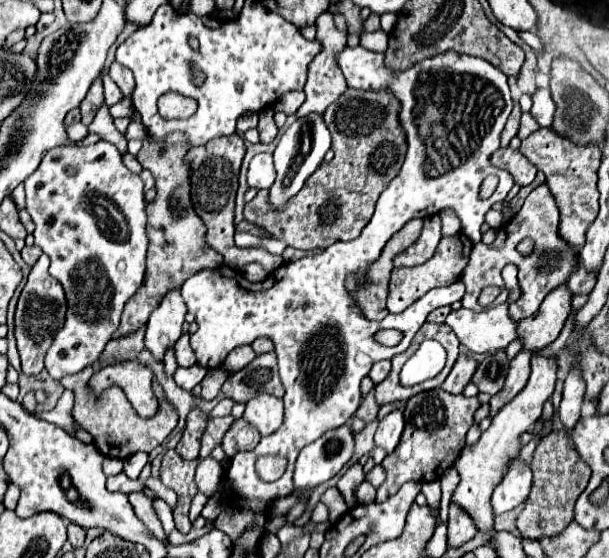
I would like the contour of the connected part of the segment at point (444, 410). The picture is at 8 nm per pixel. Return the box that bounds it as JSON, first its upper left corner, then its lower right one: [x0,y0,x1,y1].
[377,388,481,502]

